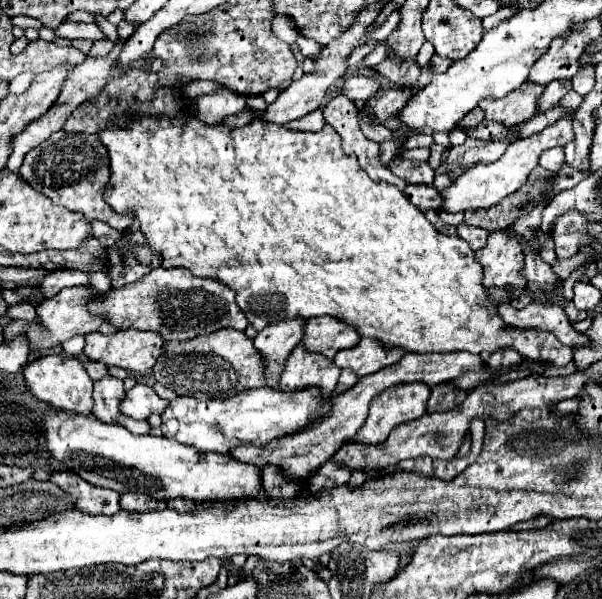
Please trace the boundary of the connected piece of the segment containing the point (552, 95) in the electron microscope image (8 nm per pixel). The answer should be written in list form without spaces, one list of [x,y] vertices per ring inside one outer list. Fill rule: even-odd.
[[[556,80],[556,82],[550,82],[550,84],[546,86],[546,90],[544,90],[540,102],[538,102],[540,112],[546,112],[548,108],[558,106],[560,98],[562,98],[570,88],[572,88],[572,86],[570,86],[570,80]]]

